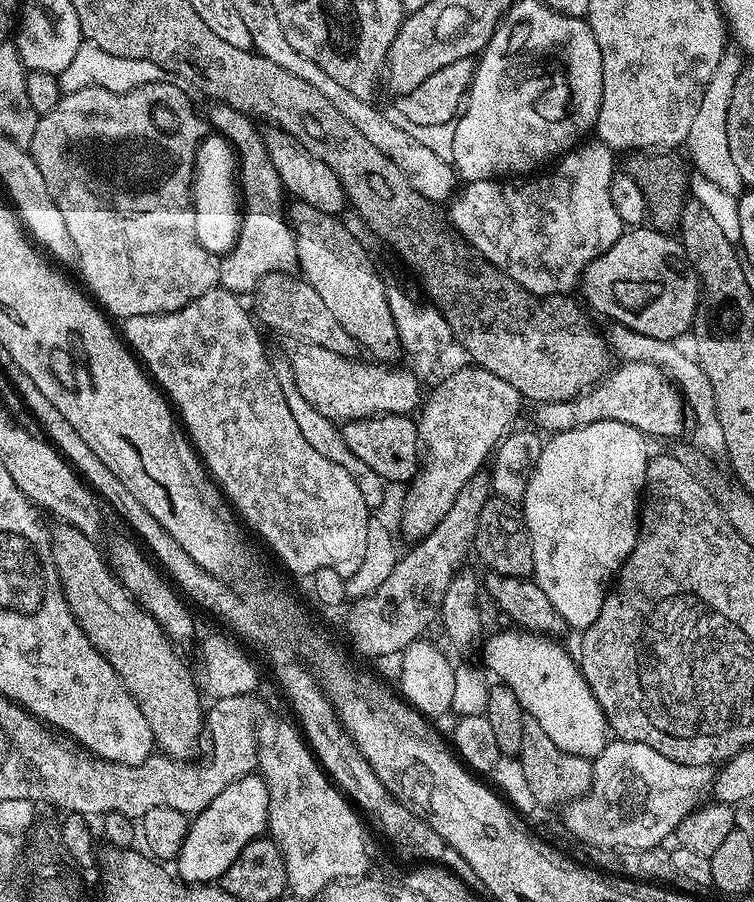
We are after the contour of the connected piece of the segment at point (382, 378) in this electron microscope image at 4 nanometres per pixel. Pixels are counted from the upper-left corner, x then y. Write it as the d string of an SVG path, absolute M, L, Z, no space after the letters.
M308 344L305 349L305 352L291 353L294 382L303 398L333 422L367 419L377 414L408 416L421 407L422 385L414 371L403 372L396 368L400 366L385 367L380 362L363 364L363 359L339 356L334 350L326 350L317 344Z

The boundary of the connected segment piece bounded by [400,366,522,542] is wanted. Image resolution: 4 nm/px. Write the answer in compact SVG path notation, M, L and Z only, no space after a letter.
M465 366L458 370L441 384L433 387L430 394L432 397L429 400L427 397L418 416L418 428L423 430L424 436L428 436L428 468L424 468L424 476L428 476L428 480L412 477L406 488L408 493L404 496L404 509L400 512L400 528L404 531L408 542L424 540L430 535L432 529L442 522L471 476L484 468L482 467L484 459L488 455L490 457L493 455L494 449L513 427L512 419L519 414L520 403L522 403L519 390L510 382L477 366Z

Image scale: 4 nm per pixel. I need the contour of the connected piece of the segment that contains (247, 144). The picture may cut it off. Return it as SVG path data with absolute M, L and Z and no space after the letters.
M223 102L211 106L210 112L206 114L209 125L236 147L238 184L242 191L244 213L236 245L221 257L219 285L228 292L244 296L246 292L253 293L266 276L293 269L298 262L298 243L291 223L285 218L286 189L267 152L263 133L259 128L257 130L256 122L247 113L234 110Z

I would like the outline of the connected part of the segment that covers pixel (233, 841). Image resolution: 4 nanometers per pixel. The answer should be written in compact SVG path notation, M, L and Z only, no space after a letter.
M238 780L226 786L209 806L191 821L184 845L176 857L178 872L185 881L209 884L219 881L220 876L233 865L242 849L265 833L267 824L264 823L260 808L244 804L244 800L236 800L236 788L241 788L243 784L242 780Z

